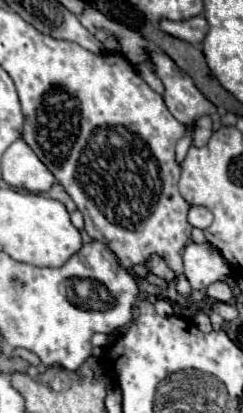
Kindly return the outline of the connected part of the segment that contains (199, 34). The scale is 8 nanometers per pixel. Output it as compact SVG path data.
M194 16L190 20L182 20L182 22L160 20L158 28L164 30L166 34L170 34L174 38L180 38L180 40L186 40L190 44L200 44L206 36L206 30L208 30L204 16Z

